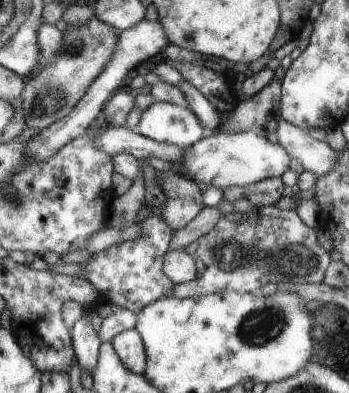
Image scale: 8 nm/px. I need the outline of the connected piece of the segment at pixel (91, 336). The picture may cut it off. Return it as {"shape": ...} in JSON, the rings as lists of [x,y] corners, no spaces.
{"shape":[[[83,314],[74,324],[72,336],[72,350],[74,350],[78,364],[92,374],[94,368],[98,366],[98,355],[102,342],[88,316]]]}

